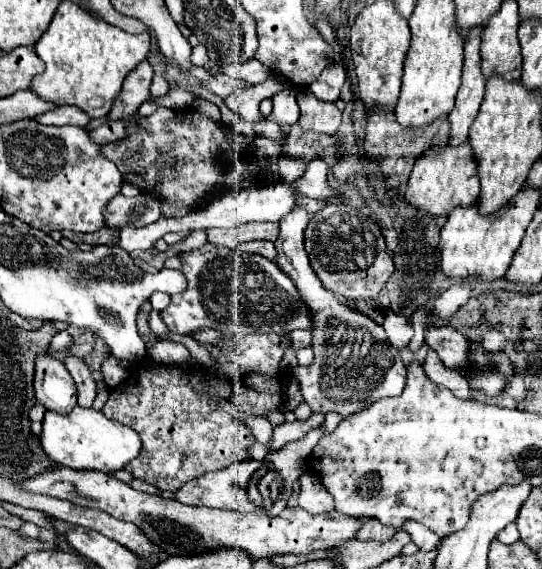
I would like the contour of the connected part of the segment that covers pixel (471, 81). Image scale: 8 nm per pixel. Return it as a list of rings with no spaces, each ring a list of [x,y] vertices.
[[[474,28],[464,44],[464,68],[462,84],[456,94],[456,106],[448,116],[450,122],[450,146],[460,146],[468,140],[468,130],[480,110],[484,98],[486,80],[480,72],[480,34],[482,28]]]

